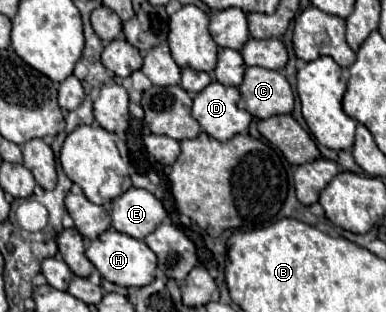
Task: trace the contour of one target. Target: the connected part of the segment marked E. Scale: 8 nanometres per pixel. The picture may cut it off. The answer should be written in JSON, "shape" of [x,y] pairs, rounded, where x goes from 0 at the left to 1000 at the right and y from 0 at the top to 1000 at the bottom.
{"shape":[[[339,599],[282,651],[282,689],[308,747],[370,766],[402,740],[407,721],[417,721],[433,683],[417,644],[402,638],[402,625],[391,625],[381,606]]]}

